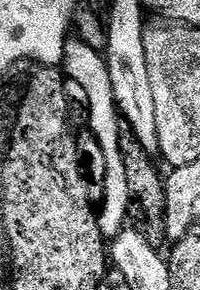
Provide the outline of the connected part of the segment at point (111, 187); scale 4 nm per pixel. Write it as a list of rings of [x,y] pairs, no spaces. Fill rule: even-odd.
[[[82,40],[68,41],[63,53],[62,69],[72,83],[83,89],[87,97],[87,114],[91,117],[91,134],[103,153],[103,207],[97,210],[99,227],[104,239],[114,240],[115,237],[128,225],[131,213],[129,200],[129,184],[125,177],[125,160],[121,156],[121,117],[118,104],[115,102],[113,83],[110,79],[107,59],[100,51],[95,50],[88,42]]]

